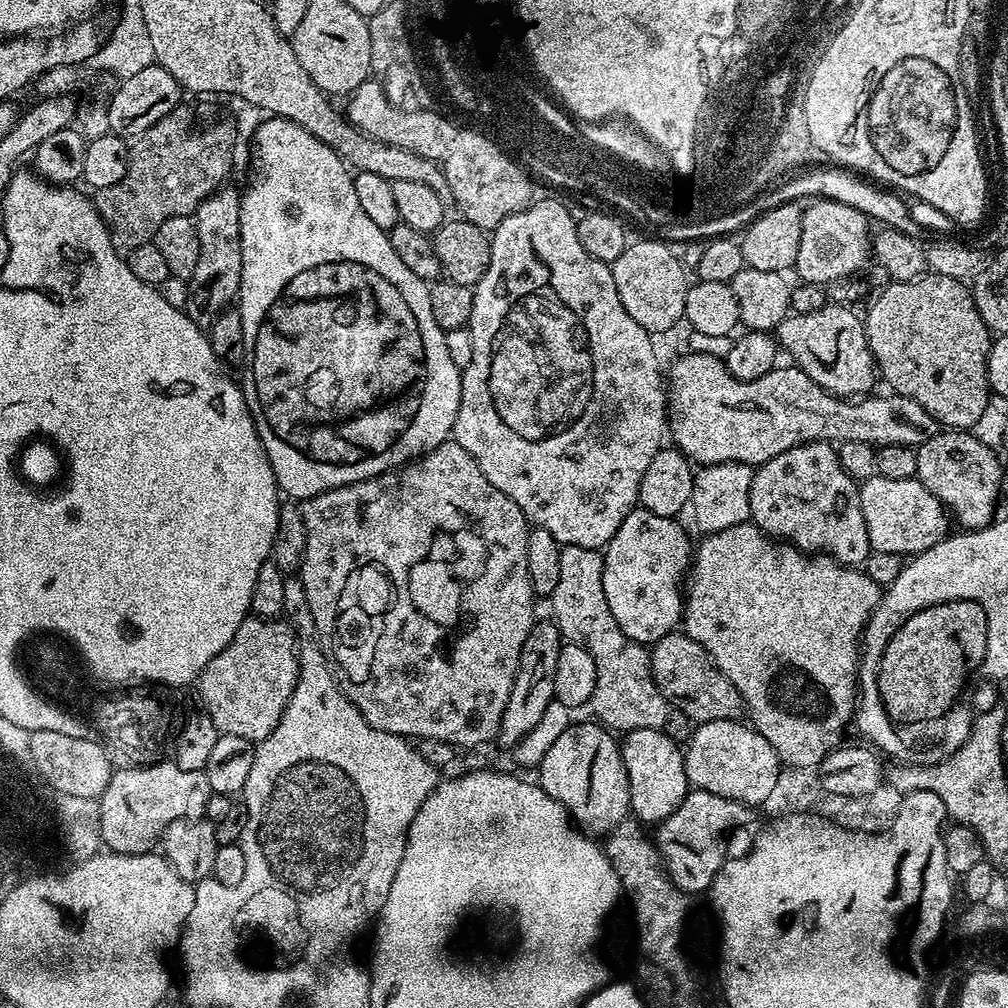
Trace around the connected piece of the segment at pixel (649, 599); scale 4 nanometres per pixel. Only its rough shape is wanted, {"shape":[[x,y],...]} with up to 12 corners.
{"shape":[[633,508],[603,549],[614,622],[651,646],[684,615],[679,519]]}

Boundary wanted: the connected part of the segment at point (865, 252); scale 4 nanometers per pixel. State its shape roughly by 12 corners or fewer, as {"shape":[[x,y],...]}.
{"shape":[[842,202],[804,208],[794,272],[831,286],[873,255],[869,217]]}

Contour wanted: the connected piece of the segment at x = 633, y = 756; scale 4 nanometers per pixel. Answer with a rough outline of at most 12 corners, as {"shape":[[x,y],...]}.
{"shape":[[634,730],[620,757],[631,815],[670,818],[690,785],[681,745]]}

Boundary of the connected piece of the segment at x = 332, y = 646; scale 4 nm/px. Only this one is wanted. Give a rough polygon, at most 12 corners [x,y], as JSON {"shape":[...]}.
{"shape":[[449,438],[300,504],[370,726],[495,741],[530,525]]}

